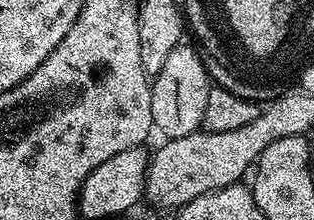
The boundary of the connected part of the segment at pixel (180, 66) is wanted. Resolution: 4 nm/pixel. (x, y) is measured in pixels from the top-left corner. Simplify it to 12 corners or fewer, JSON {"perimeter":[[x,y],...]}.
{"perimeter":[[181,42],[151,82],[163,140],[203,128],[213,81]]}

